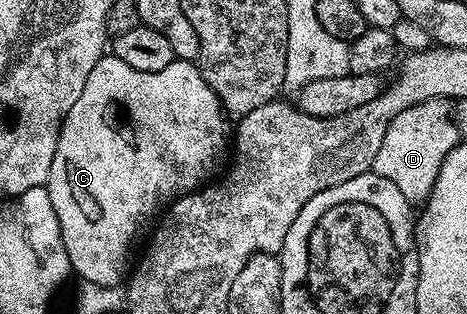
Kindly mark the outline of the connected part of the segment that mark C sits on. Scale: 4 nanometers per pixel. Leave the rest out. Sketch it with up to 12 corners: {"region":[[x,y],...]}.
{"region":[[99,58],[45,186],[74,276],[114,287],[146,221],[216,176],[192,62]]}

